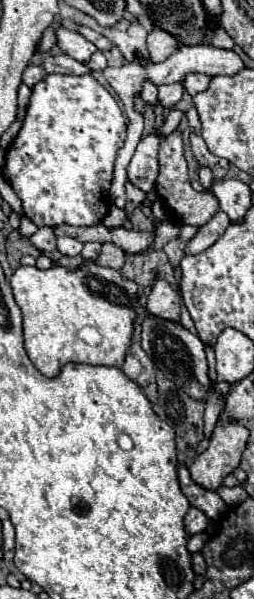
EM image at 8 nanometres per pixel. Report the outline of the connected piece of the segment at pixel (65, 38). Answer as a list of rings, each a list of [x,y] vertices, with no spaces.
[[[59,26],[59,28],[55,30],[55,36],[57,36],[57,46],[59,46],[59,50],[61,50],[65,56],[69,56],[69,58],[73,58],[73,60],[77,60],[77,62],[89,62],[91,54],[97,52],[97,46],[91,44],[87,38],[83,38],[83,36],[81,36],[79,32],[75,32],[75,30],[67,30],[67,28]]]

